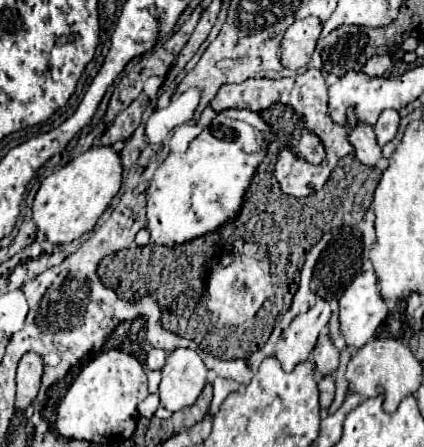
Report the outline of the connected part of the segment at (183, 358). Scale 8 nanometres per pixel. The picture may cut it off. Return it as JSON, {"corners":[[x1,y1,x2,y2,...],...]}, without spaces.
{"corners":[[177,348,167,354,167,364,161,370,163,380,159,386,161,406,169,412,191,406,207,384,207,366,195,350]]}

